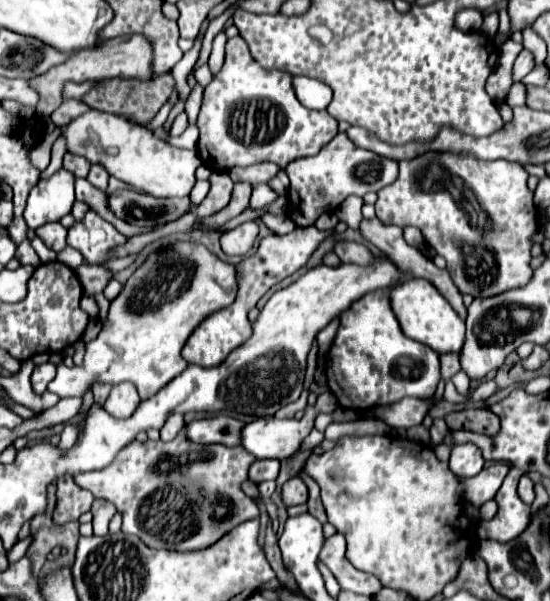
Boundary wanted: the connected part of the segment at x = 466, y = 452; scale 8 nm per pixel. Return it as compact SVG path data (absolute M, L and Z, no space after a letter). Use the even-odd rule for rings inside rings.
M467 442L467 444L459 444L459 446L451 448L449 468L453 470L453 474L471 478L483 470L483 464L485 464L485 460L475 444Z

